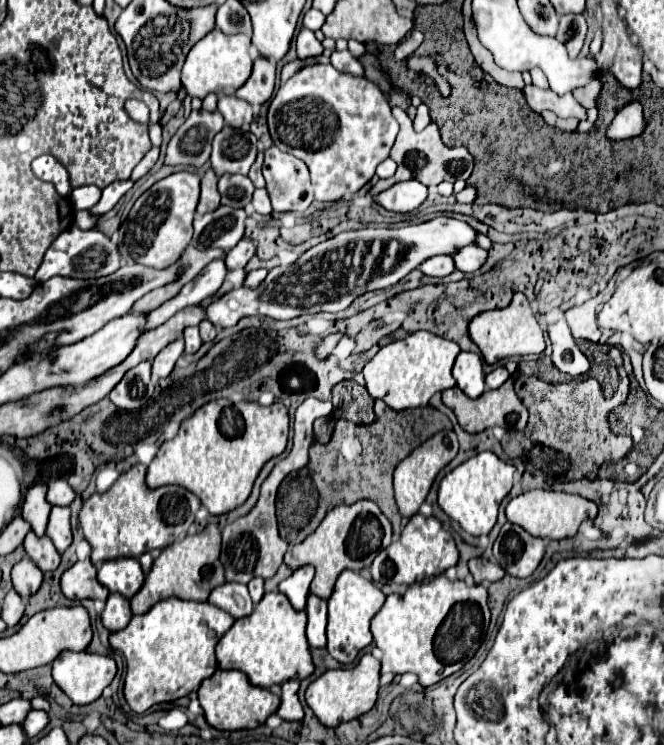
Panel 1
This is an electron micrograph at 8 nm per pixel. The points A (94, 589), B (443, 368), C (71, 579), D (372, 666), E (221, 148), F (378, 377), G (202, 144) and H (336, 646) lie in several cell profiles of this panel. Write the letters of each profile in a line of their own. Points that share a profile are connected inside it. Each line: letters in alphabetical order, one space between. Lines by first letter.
A C
B F
D
E
G
H

